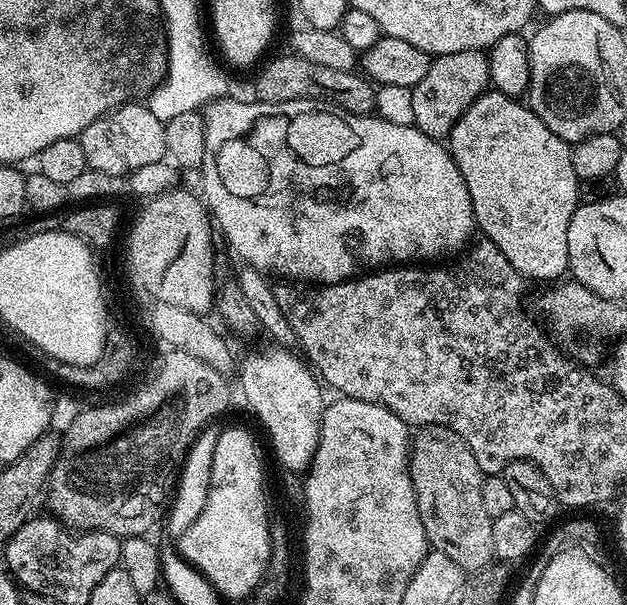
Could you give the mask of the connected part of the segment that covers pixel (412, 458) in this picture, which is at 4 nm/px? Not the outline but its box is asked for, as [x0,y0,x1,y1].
[409,425,494,571]

